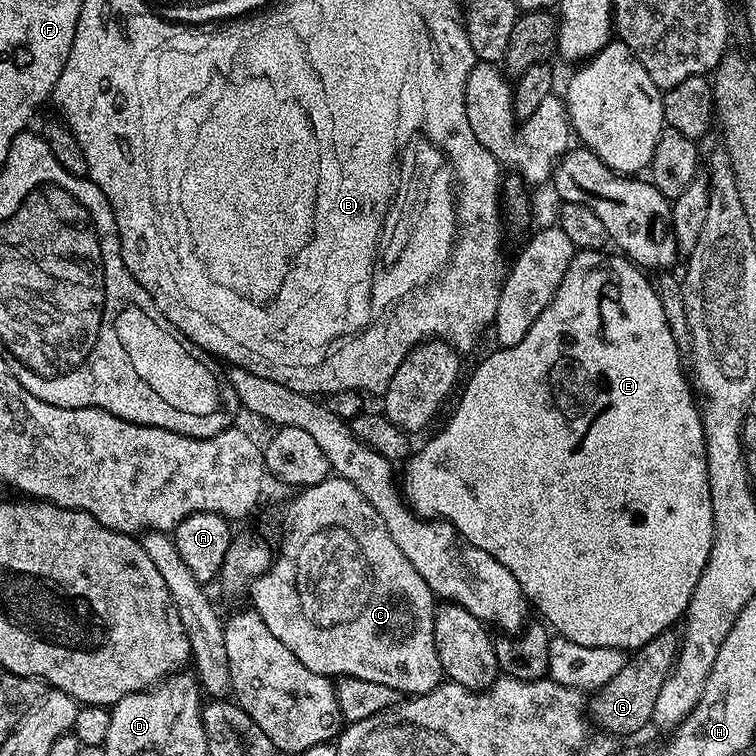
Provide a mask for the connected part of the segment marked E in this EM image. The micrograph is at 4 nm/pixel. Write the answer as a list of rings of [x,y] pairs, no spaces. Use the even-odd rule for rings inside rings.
[[[585,248],[577,251],[575,255],[576,257],[573,260],[569,259],[567,261],[568,269],[558,286],[558,290],[554,294],[554,298],[548,303],[546,310],[542,310],[542,314],[538,314],[538,322],[534,322],[534,326],[530,326],[530,330],[526,330],[526,338],[522,338],[522,342],[518,342],[509,348],[497,347],[495,349],[496,352],[490,353],[473,370],[472,377],[468,380],[468,385],[466,385],[466,380],[466,383],[463,385],[463,388],[465,387],[464,393],[462,393],[462,388],[462,391],[459,393],[459,396],[461,395],[460,401],[457,402],[456,409],[452,412],[452,417],[445,422],[444,429],[437,436],[430,437],[421,448],[419,445],[418,450],[413,451],[410,459],[403,465],[403,468],[405,467],[404,472],[402,468],[402,492],[406,497],[407,503],[410,505],[411,511],[415,512],[417,516],[447,520],[448,523],[453,524],[458,530],[458,534],[462,534],[462,538],[466,538],[466,542],[478,546],[478,550],[486,550],[486,554],[490,554],[490,558],[502,562],[502,566],[506,566],[506,570],[510,570],[510,574],[514,574],[514,578],[518,582],[520,589],[524,592],[525,598],[528,599],[529,605],[535,611],[537,608],[545,616],[543,619],[546,621],[549,629],[555,630],[561,636],[570,638],[570,642],[578,642],[582,646],[606,646],[607,648],[619,648],[621,650],[635,650],[646,642],[650,642],[650,638],[669,631],[675,625],[672,623],[675,620],[677,623],[684,613],[688,611],[688,603],[694,594],[694,586],[698,586],[698,578],[702,578],[702,570],[706,566],[708,555],[712,549],[712,535],[716,533],[716,527],[714,526],[712,495],[710,494],[708,467],[706,466],[704,421],[697,401],[696,404],[692,401],[693,385],[690,383],[690,380],[690,385],[688,385],[688,380],[684,377],[684,368],[680,365],[682,350],[676,345],[676,339],[670,328],[666,310],[662,306],[662,298],[656,292],[655,283],[651,279],[648,281],[644,277],[647,275],[623,254],[611,256],[608,250]]]

